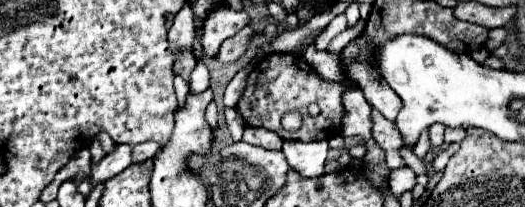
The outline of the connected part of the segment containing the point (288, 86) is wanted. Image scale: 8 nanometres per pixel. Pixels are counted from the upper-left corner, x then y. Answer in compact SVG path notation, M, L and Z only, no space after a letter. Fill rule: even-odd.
M273 53L265 57L257 69L251 71L247 79L247 87L243 97L237 103L239 115L245 119L247 127L263 127L269 131L275 131L281 139L295 139L295 141L317 141L317 139L329 139L341 133L341 121L343 121L343 105L341 105L341 93L343 83L327 83L323 81L301 55L293 53ZM311 103L317 103L321 113L317 117L311 117L307 107ZM287 111L301 111L303 113L303 127L295 133L289 133L281 127L281 117Z

